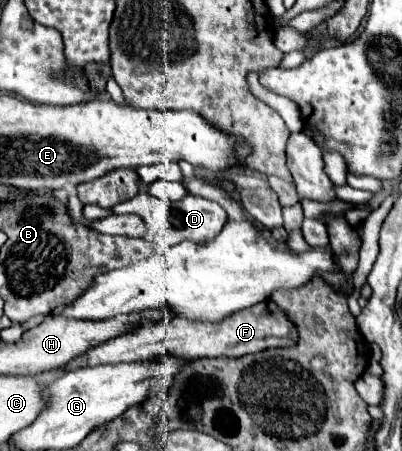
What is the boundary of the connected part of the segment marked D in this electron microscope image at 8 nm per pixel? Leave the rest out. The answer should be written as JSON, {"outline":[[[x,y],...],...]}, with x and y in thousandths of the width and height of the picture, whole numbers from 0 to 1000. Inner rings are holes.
{"outline":[[[348,421],[333,439],[303,448],[303,452],[289,452],[274,466],[279,466],[279,475],[338,475],[338,479],[348,479],[363,497],[358,537],[368,537],[383,559],[403,559],[408,550],[423,550],[453,532],[517,541],[522,532],[537,528],[537,519],[562,497],[562,466],[547,452],[512,443],[512,439],[498,439],[498,435],[478,435],[478,430],[463,435],[458,443],[443,443],[443,448],[413,448],[413,443],[398,443],[378,430],[368,430],[363,421]]]}

